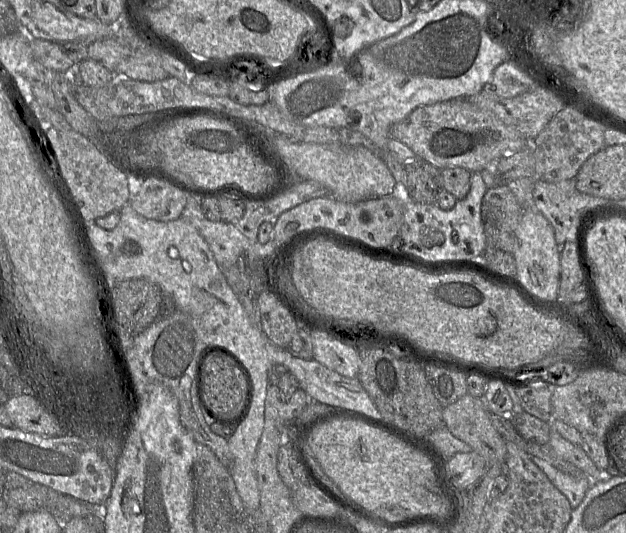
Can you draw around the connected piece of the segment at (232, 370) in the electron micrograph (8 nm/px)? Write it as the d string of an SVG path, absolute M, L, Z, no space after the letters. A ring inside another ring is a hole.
M211 353L201 371L201 395L205 405L219 418L237 416L246 394L245 379L225 354Z

